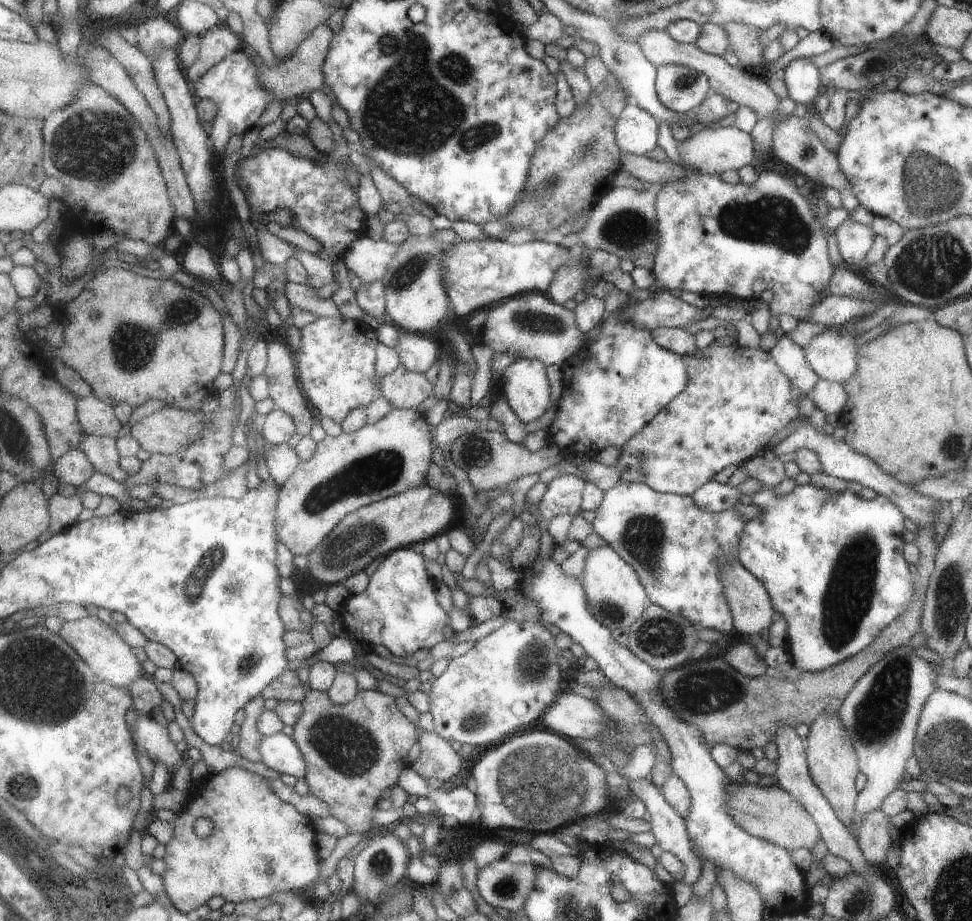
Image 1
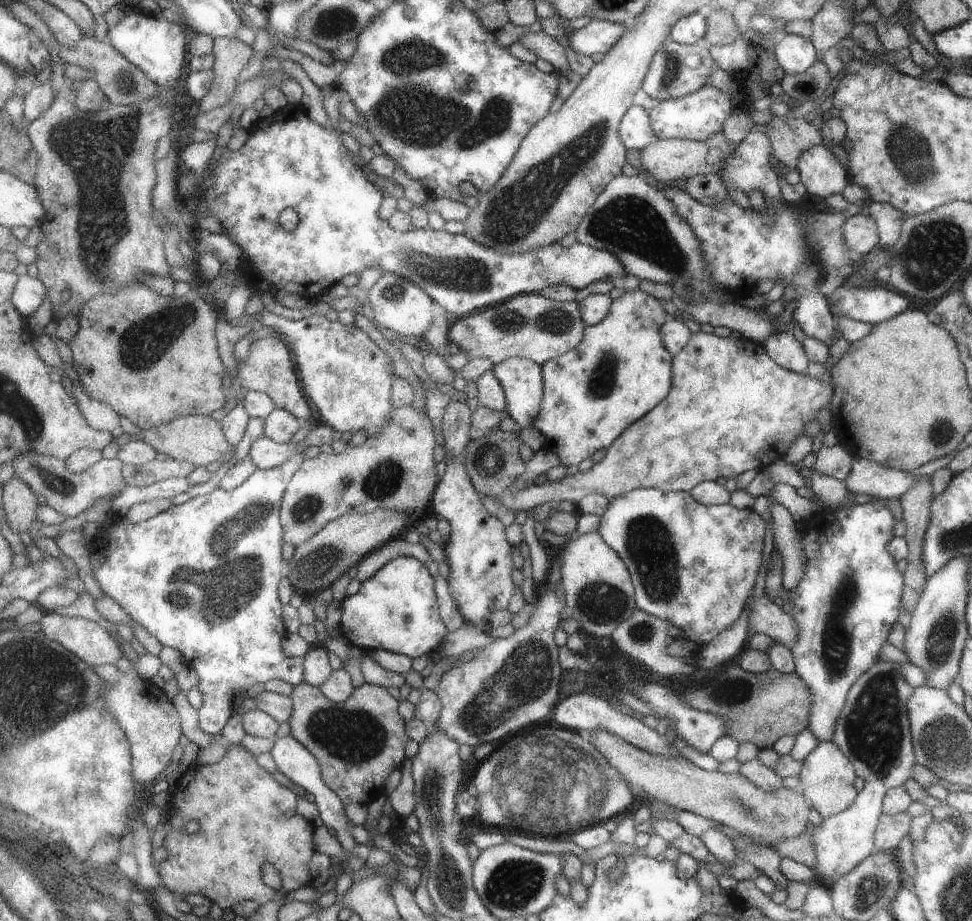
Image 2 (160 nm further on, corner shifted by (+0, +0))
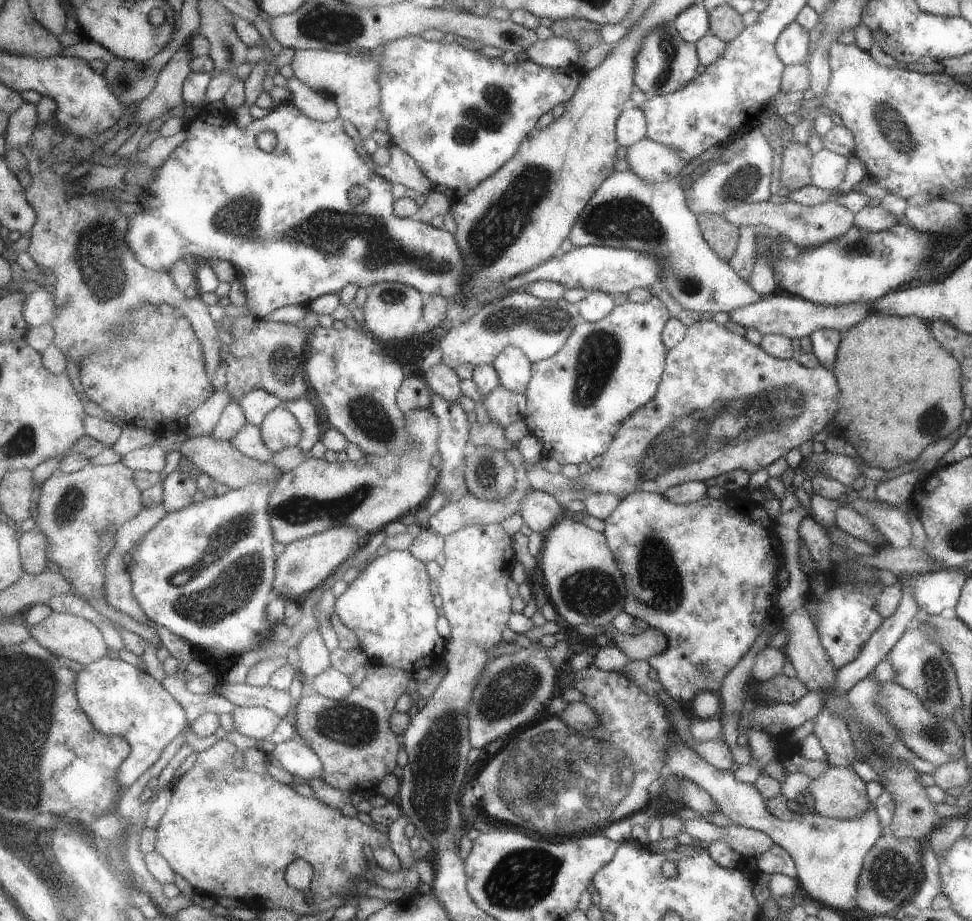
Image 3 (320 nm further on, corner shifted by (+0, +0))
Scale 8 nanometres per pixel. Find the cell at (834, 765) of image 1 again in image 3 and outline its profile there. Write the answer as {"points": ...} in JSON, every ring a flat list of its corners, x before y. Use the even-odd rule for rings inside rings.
{"points":[[828,765,805,790,812,812,830,819,856,819,868,810,865,782,851,768]]}

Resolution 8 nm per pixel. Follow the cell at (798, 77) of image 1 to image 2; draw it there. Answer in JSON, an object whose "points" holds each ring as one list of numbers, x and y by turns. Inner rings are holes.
{"points":[[784,35,776,46,777,64,786,75,802,73,818,56,810,40,795,35]]}

